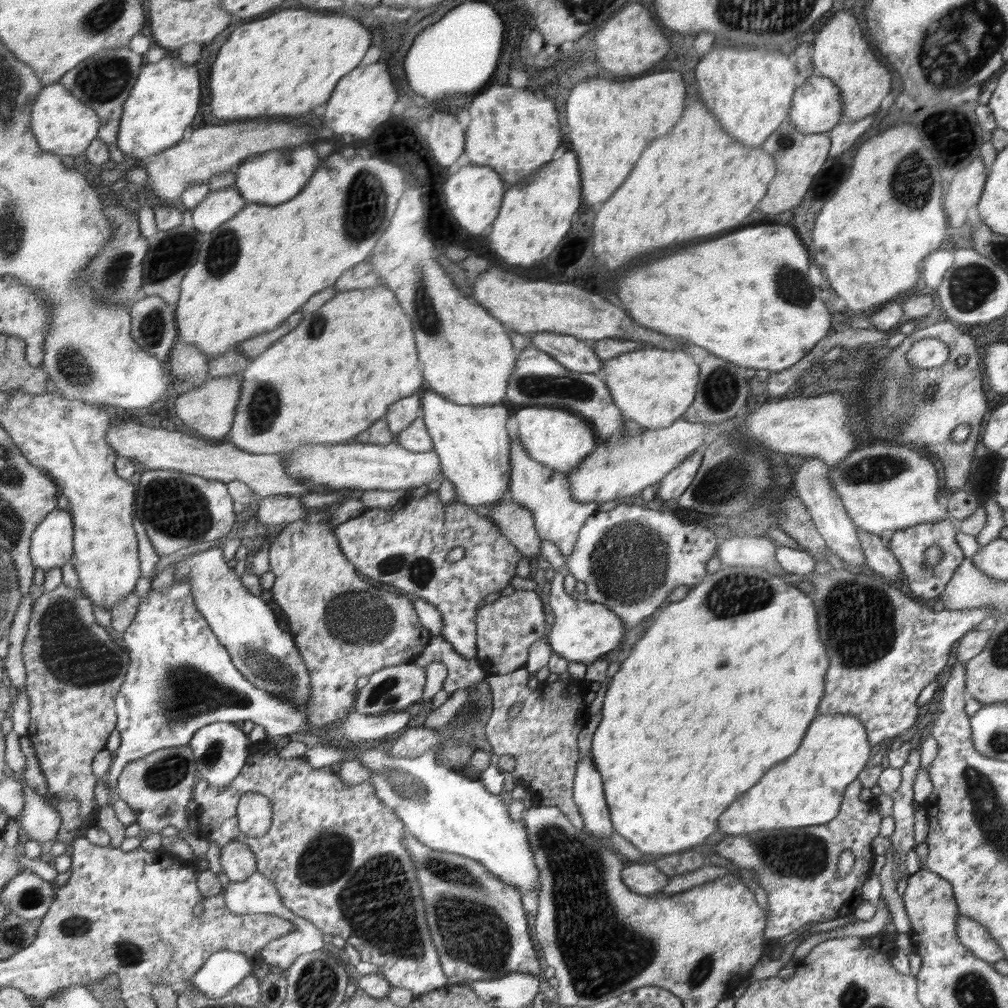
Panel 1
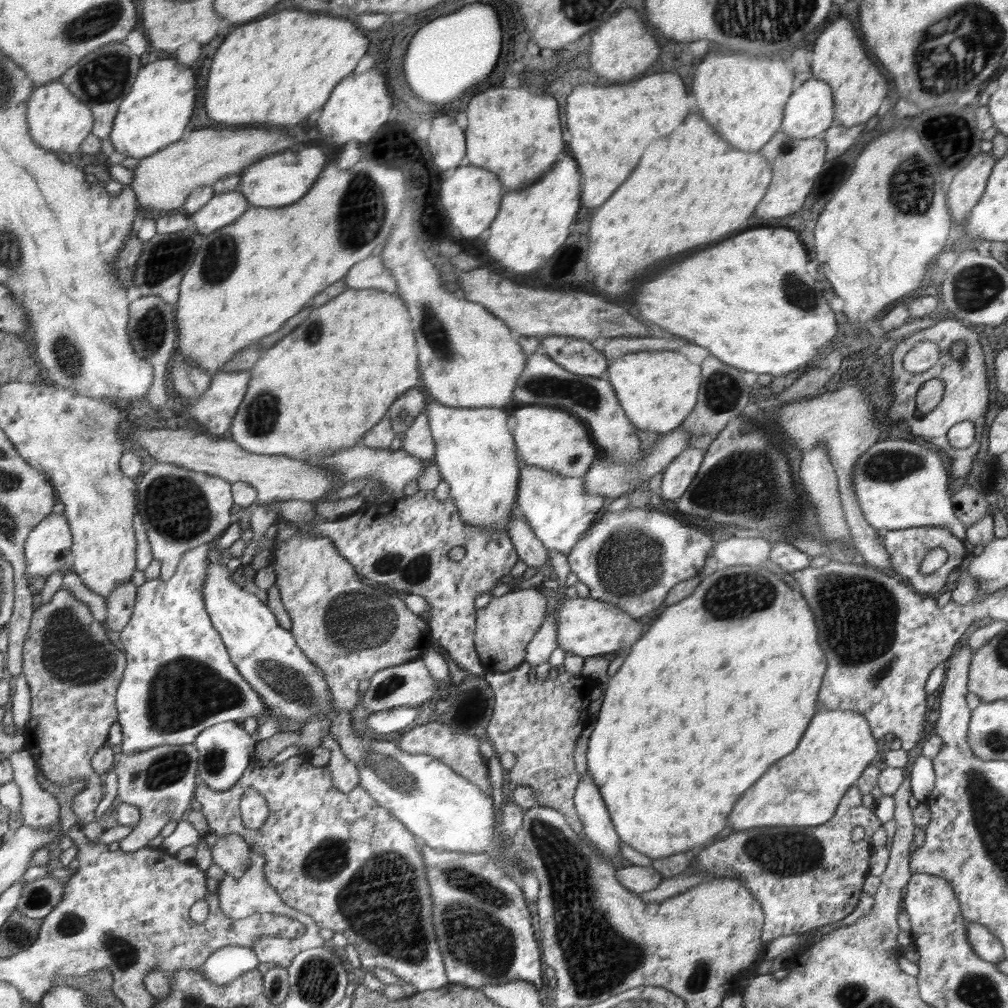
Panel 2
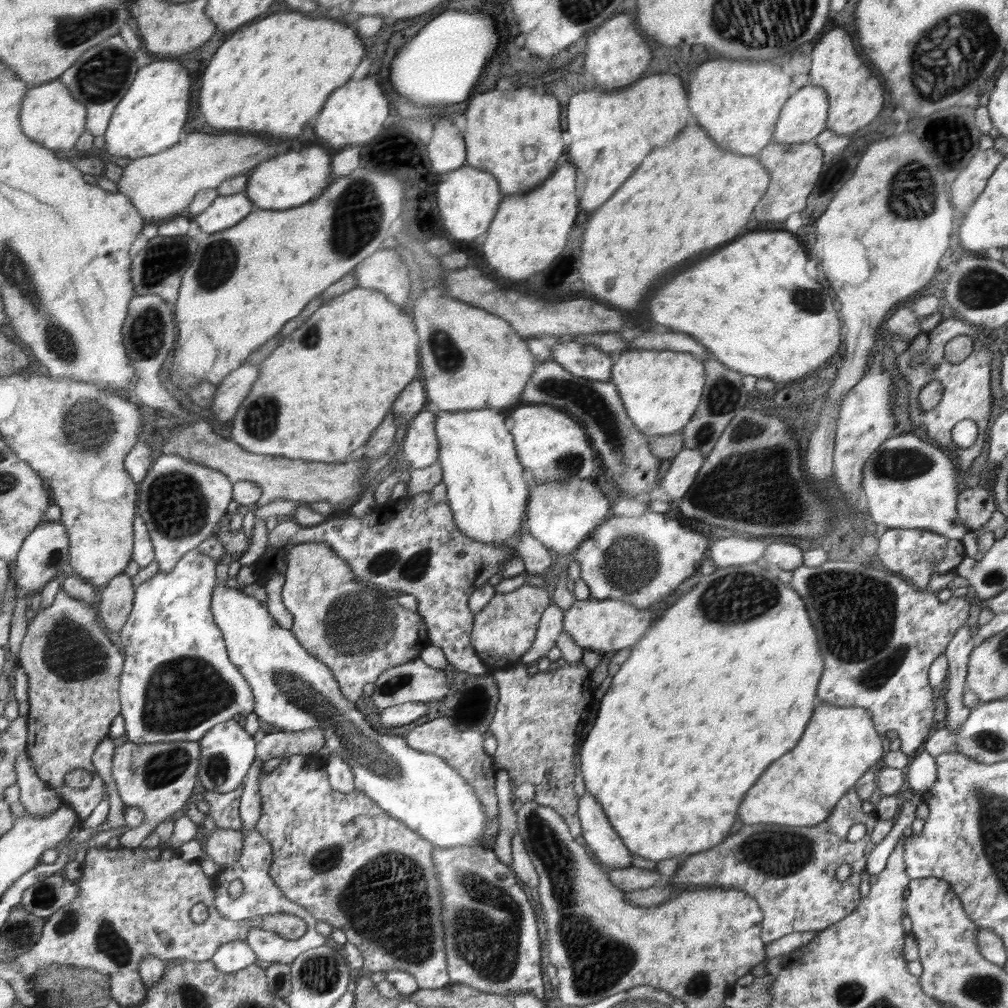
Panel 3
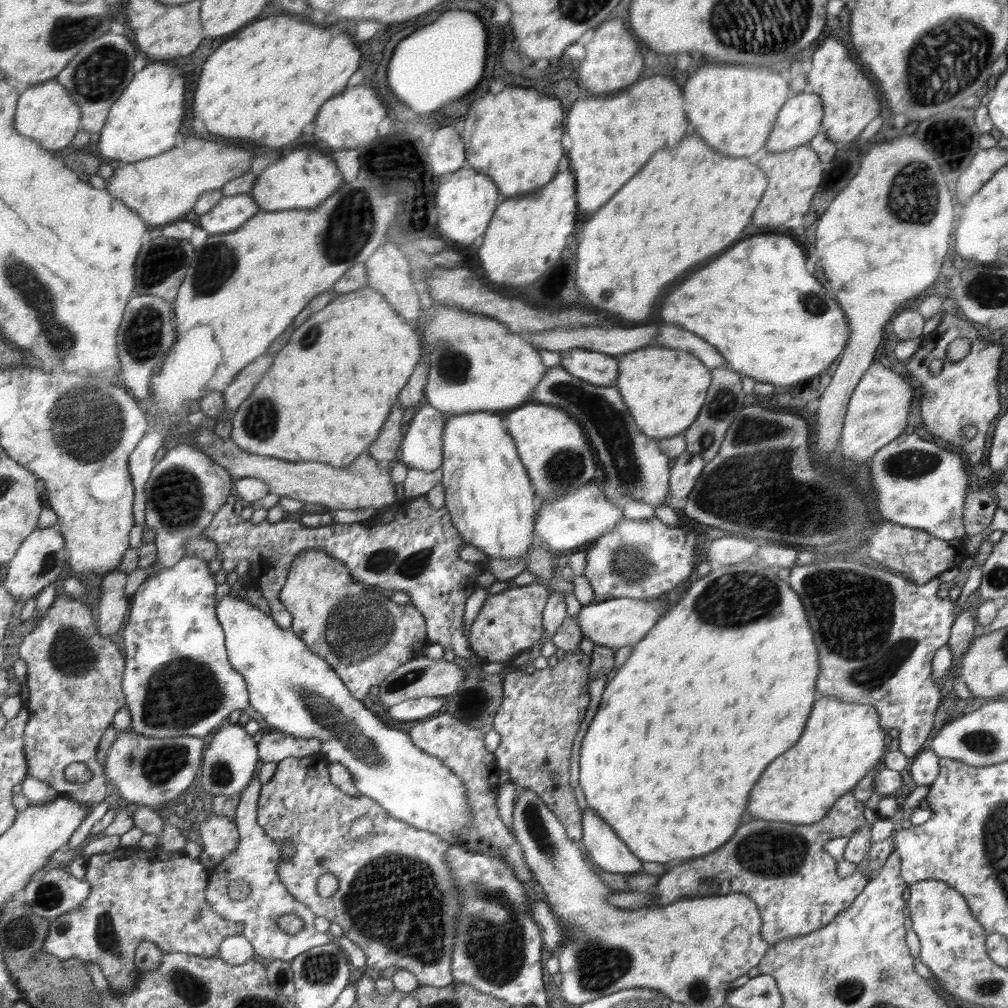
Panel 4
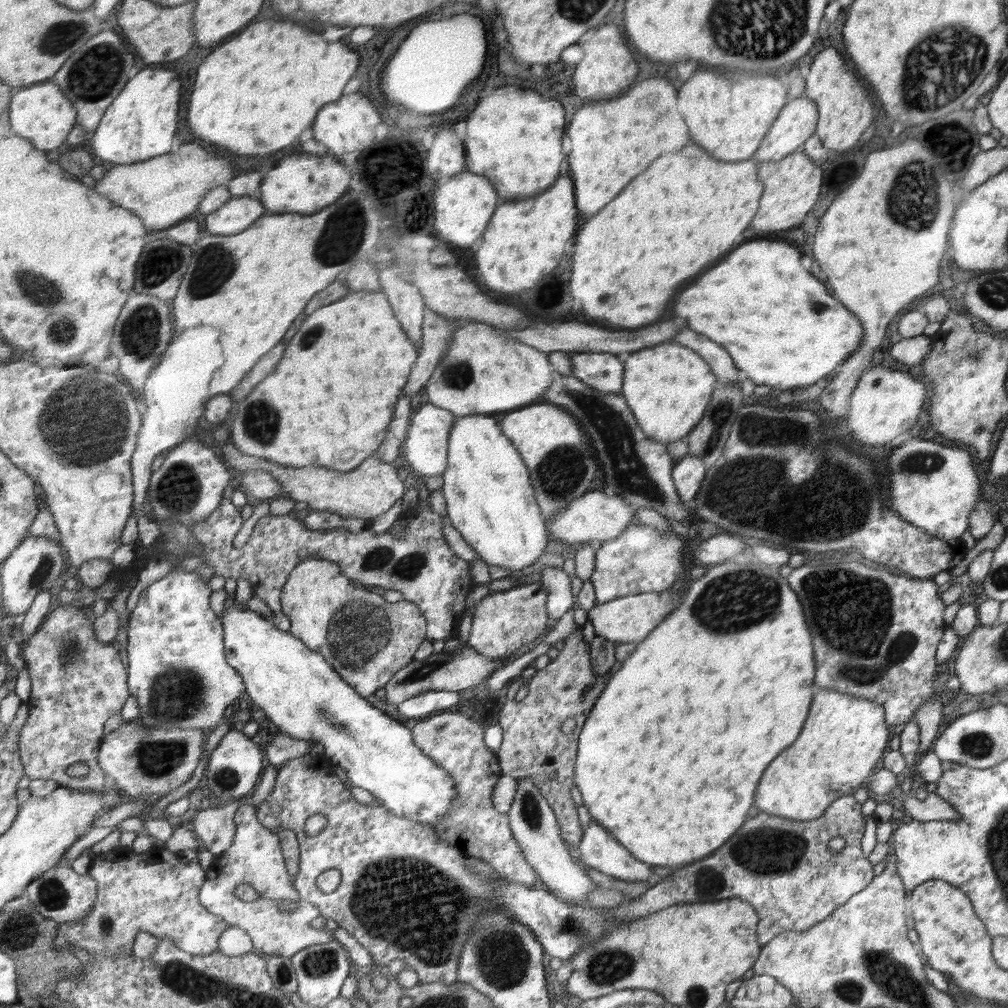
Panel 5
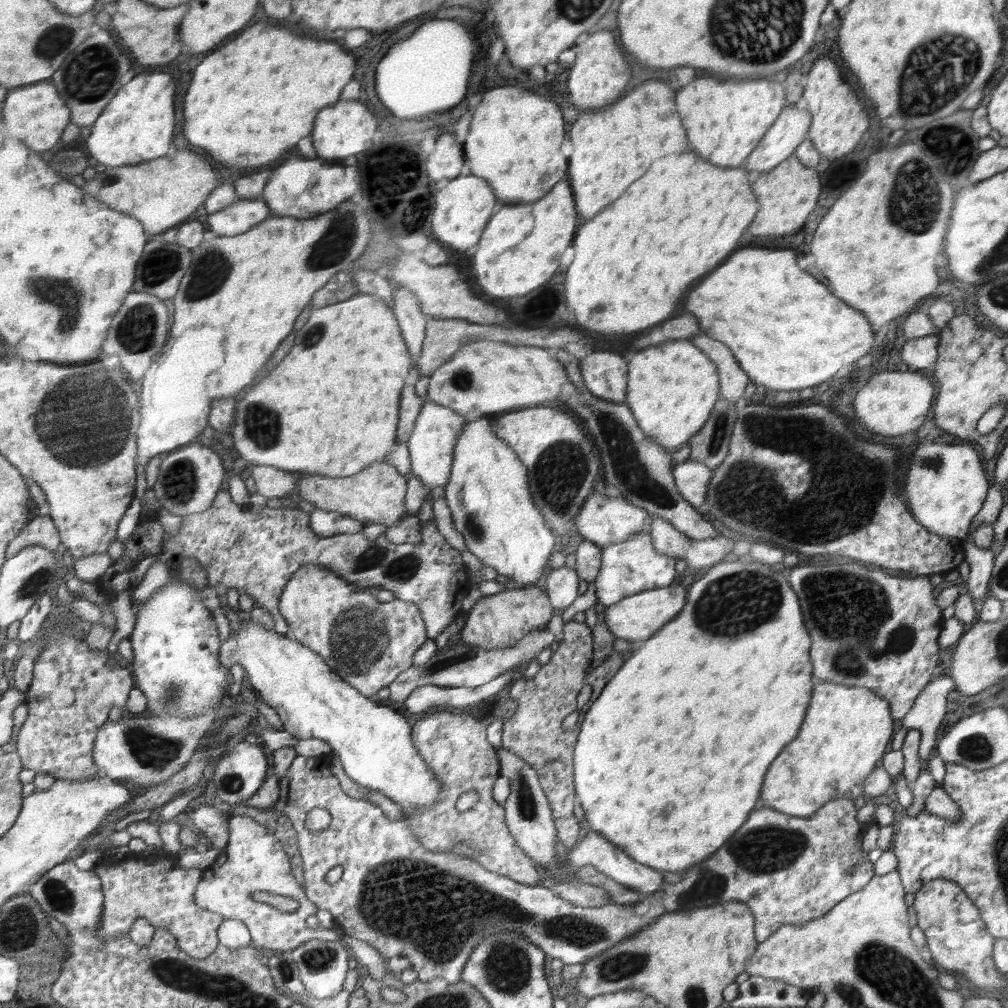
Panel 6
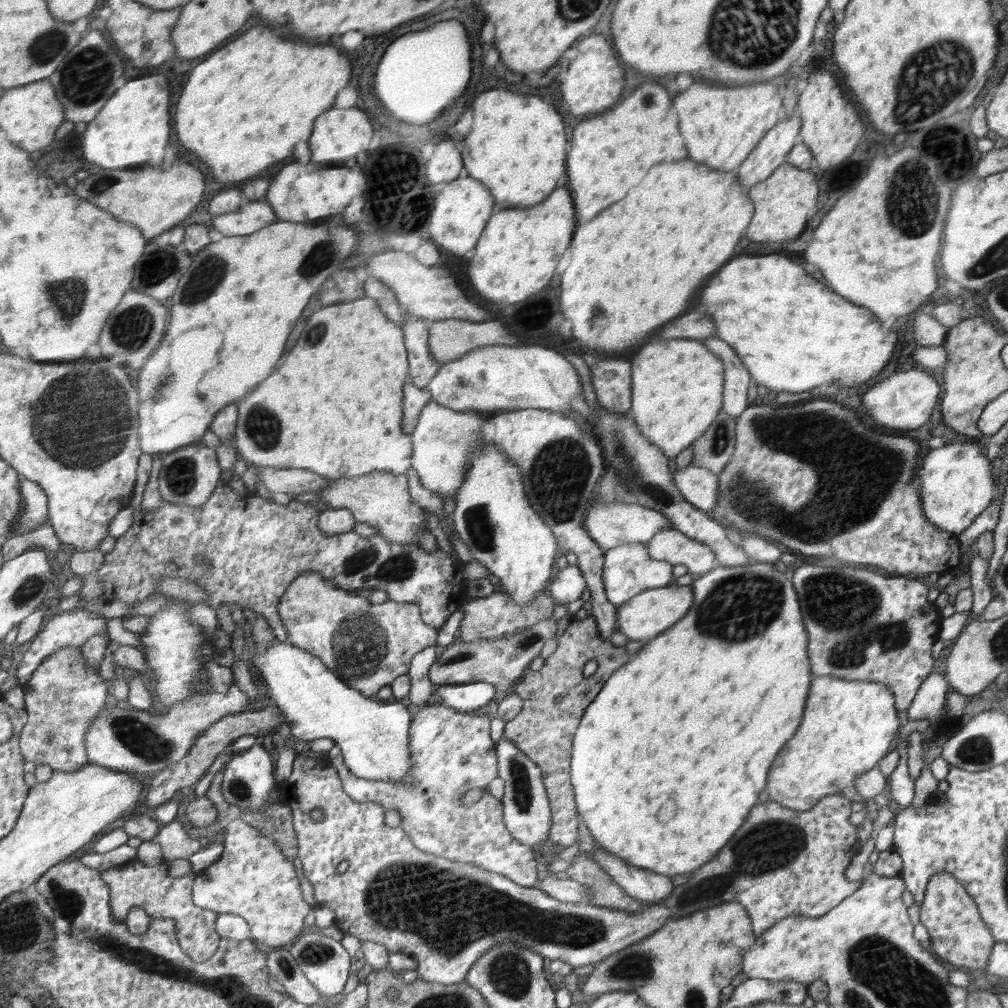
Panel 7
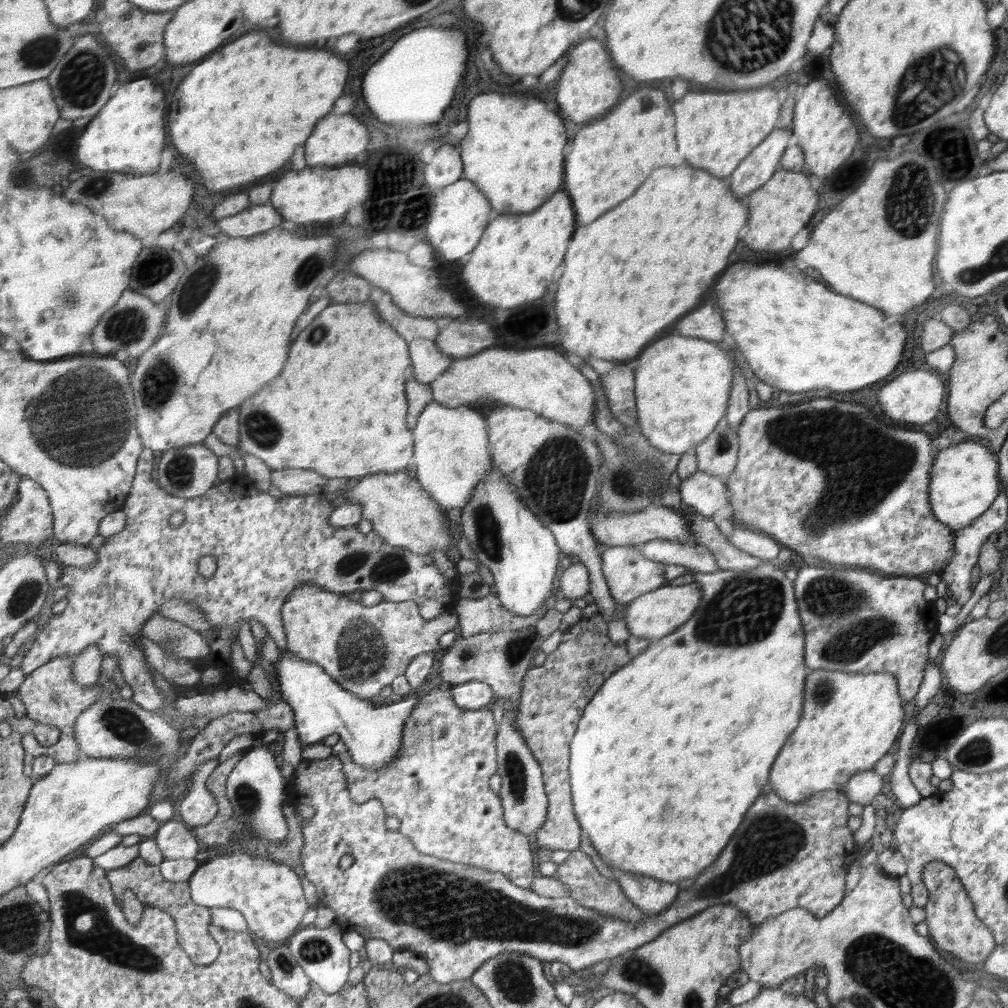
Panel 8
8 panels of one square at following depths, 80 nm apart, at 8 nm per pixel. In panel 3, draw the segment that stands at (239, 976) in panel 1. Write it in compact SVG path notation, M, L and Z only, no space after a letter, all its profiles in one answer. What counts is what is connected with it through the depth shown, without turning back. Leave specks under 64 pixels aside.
M232 940L217 948L211 961L220 972L236 972L255 964L257 956L247 941Z

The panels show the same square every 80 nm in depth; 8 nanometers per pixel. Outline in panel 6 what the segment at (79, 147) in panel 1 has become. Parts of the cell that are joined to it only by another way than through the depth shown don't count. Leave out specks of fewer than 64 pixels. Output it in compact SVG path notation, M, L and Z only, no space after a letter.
M41 81L42 84L30 84L26 88L10 89L8 98L4 105L4 124L5 130L10 130L10 136L22 141L25 145L34 148L34 152L42 153L45 150L50 150L52 146L58 144L58 140L65 132L65 128L72 122L72 113L69 106L60 94L57 92L56 86L48 84L46 81Z

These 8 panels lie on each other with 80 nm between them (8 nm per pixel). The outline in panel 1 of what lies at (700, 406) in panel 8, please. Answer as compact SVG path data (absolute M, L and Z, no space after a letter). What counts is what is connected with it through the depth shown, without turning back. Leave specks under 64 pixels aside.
M644 347L604 362L596 376L608 385L613 400L626 420L634 420L646 429L661 429L682 418L695 399L700 365L682 350Z

